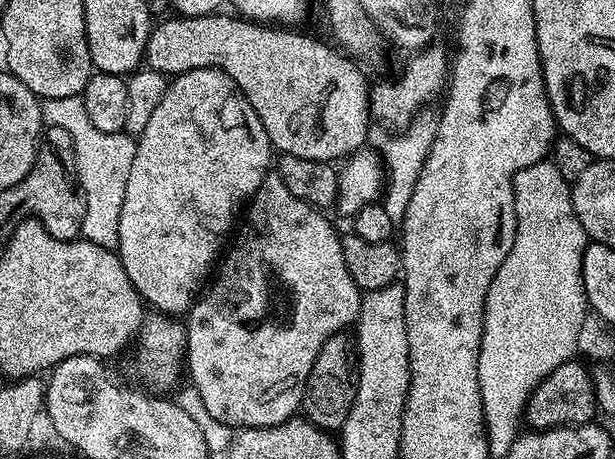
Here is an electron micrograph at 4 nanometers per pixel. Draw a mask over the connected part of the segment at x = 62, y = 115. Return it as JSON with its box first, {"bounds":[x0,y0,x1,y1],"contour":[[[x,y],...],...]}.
{"bounds":[41,95,136,248],"contour":[[[81,95],[62,99],[46,99],[41,104],[42,120],[50,128],[67,129],[75,149],[77,180],[85,198],[85,216],[80,238],[100,247],[116,248],[119,241],[119,213],[123,213],[123,193],[127,193],[127,177],[131,177],[131,161],[135,161],[136,138],[119,133],[102,133],[91,125],[85,100]]]}

